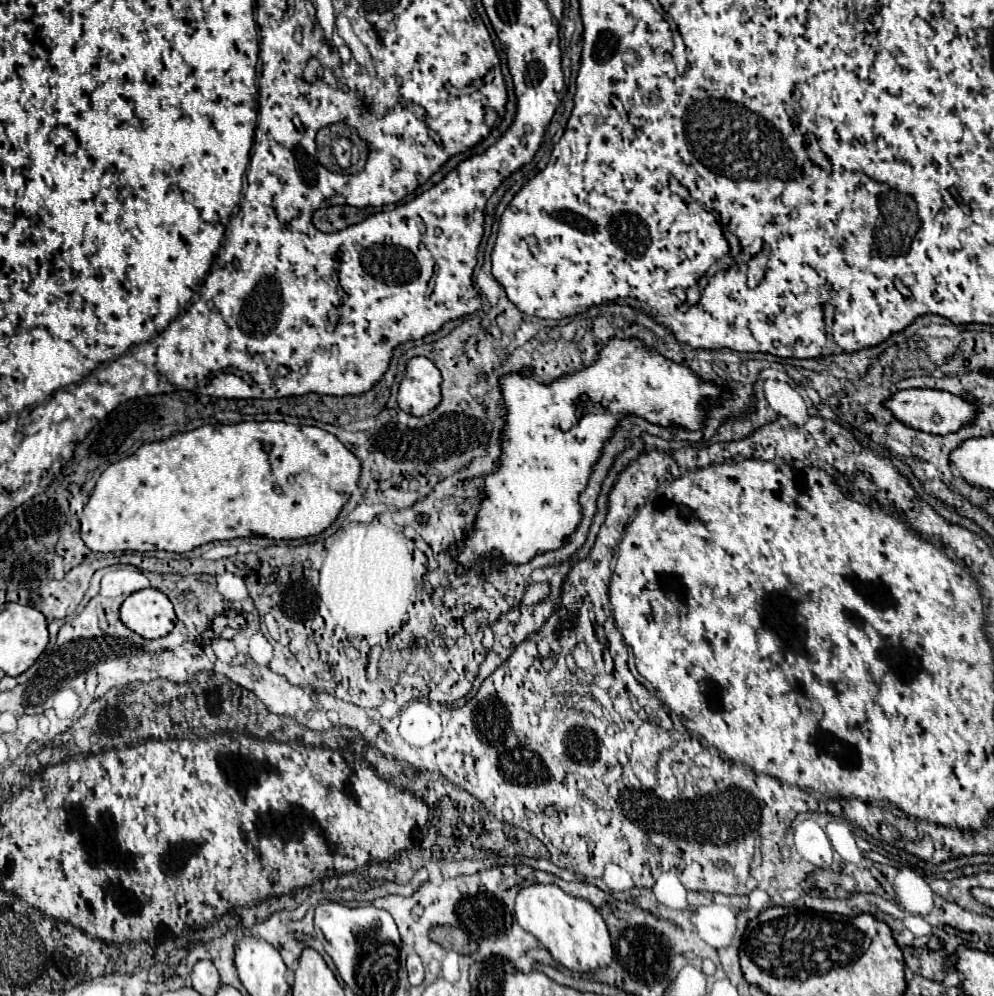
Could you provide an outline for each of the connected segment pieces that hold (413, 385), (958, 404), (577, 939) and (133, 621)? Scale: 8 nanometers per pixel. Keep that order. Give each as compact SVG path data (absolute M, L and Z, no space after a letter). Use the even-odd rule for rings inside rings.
M426 357L410 359L398 391L398 407L414 417L428 415L442 399L440 369Z
M902 389L902 391L896 391L894 395L890 395L884 401L884 407L894 415L894 419L904 423L906 427L926 431L926 433L936 433L936 435L954 433L962 425L970 423L976 415L976 407L972 403L964 401L958 395L952 395L952 393L946 393L946 391L934 391L934 389ZM934 415L938 415L940 421L934 421Z
M534 883L520 889L516 897L516 917L520 927L532 933L550 955L570 971L588 973L608 967L612 961L612 941L600 913L588 901L564 893L558 885Z
M140 589L128 595L120 607L122 623L144 639L158 639L174 629L176 613L170 599L158 589Z

